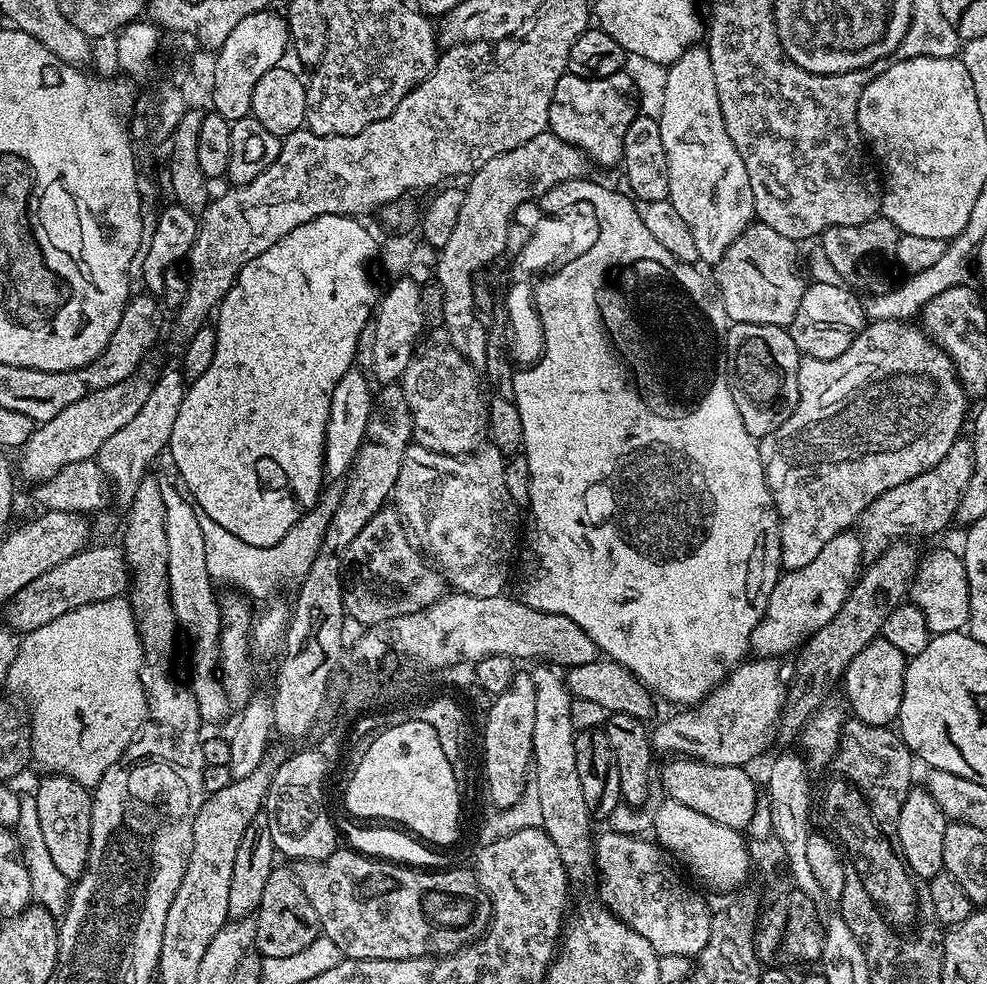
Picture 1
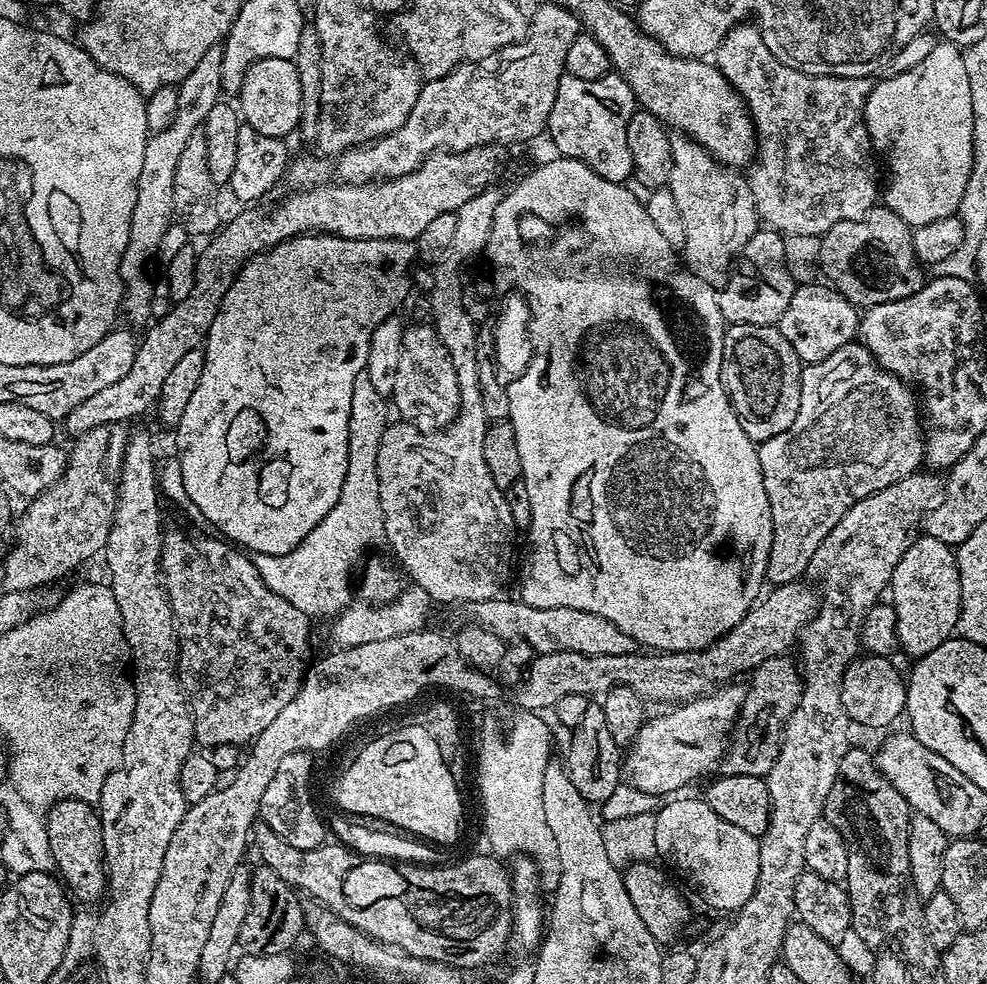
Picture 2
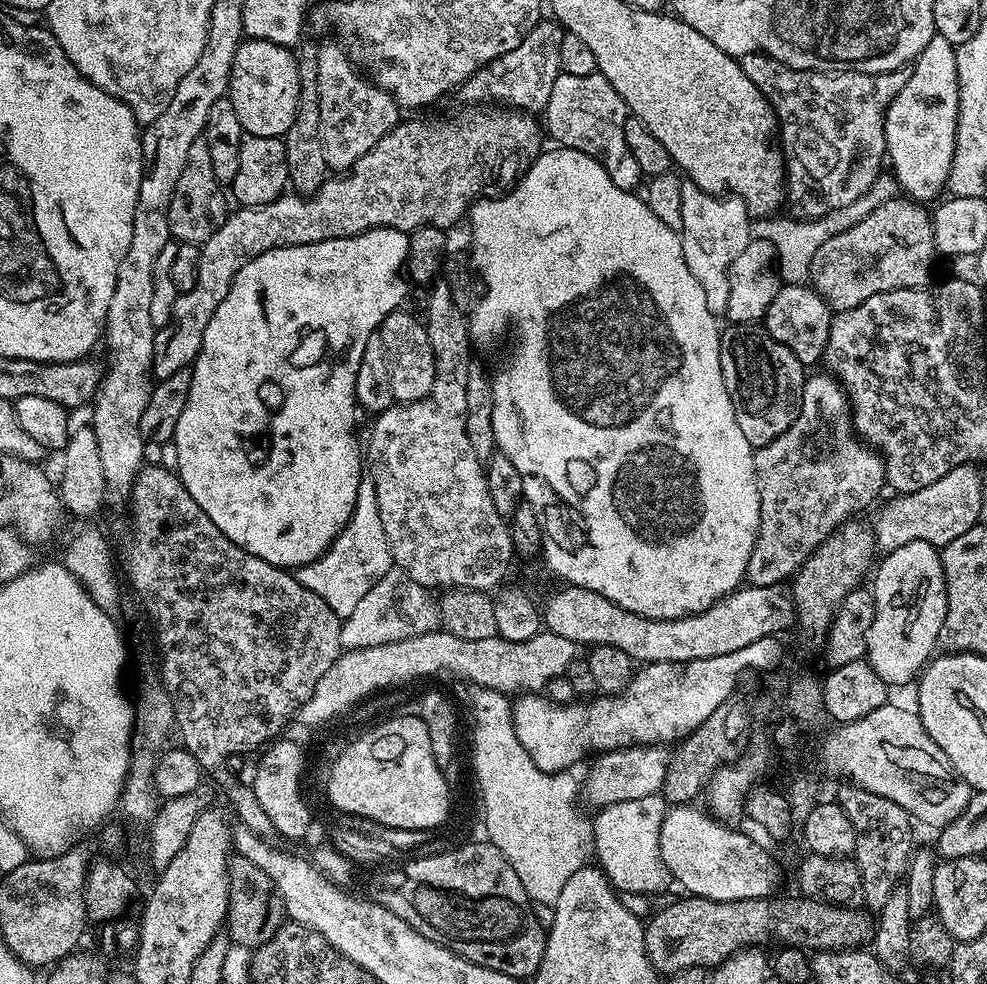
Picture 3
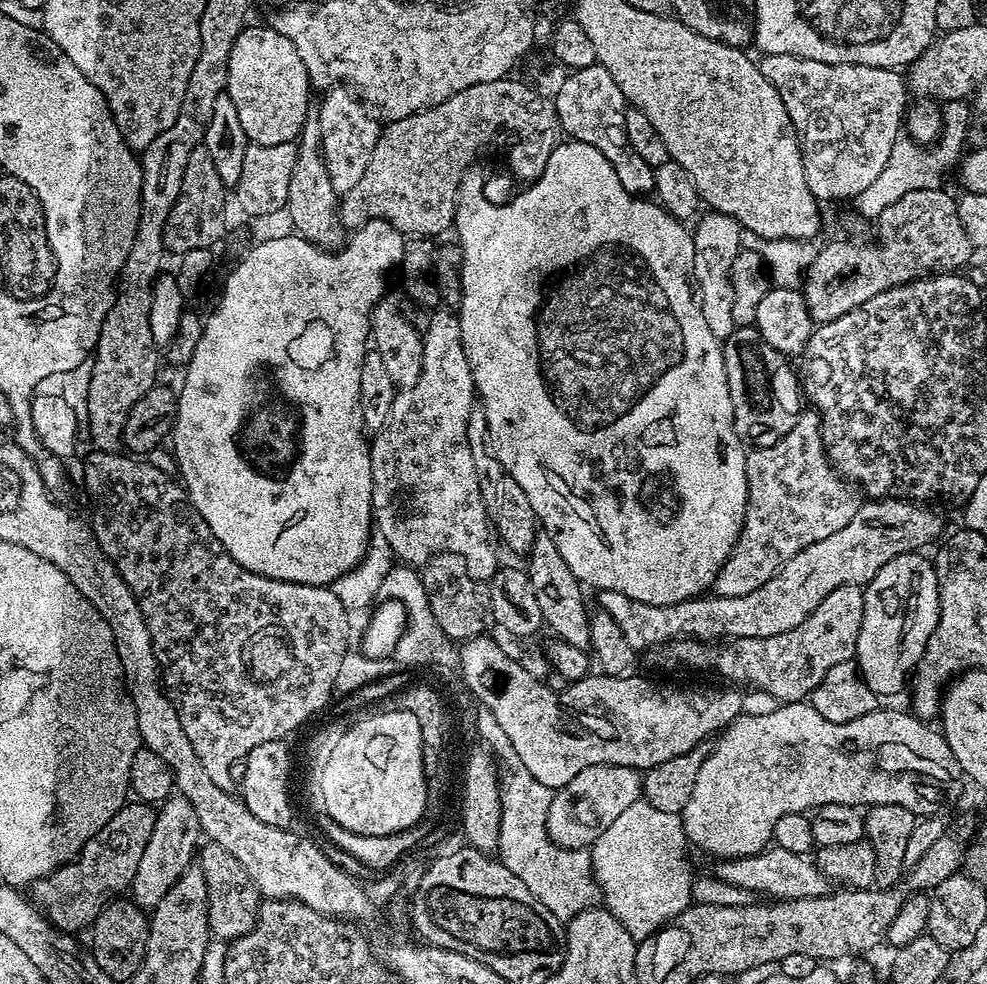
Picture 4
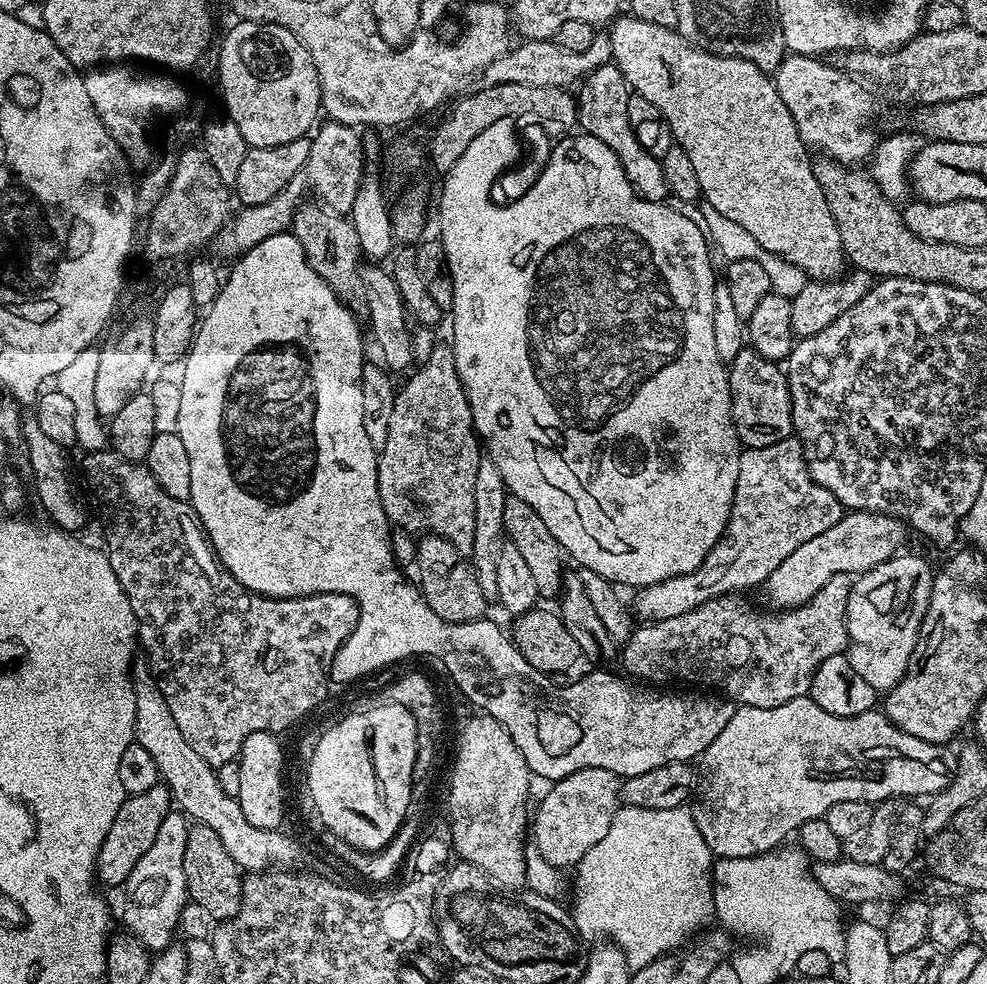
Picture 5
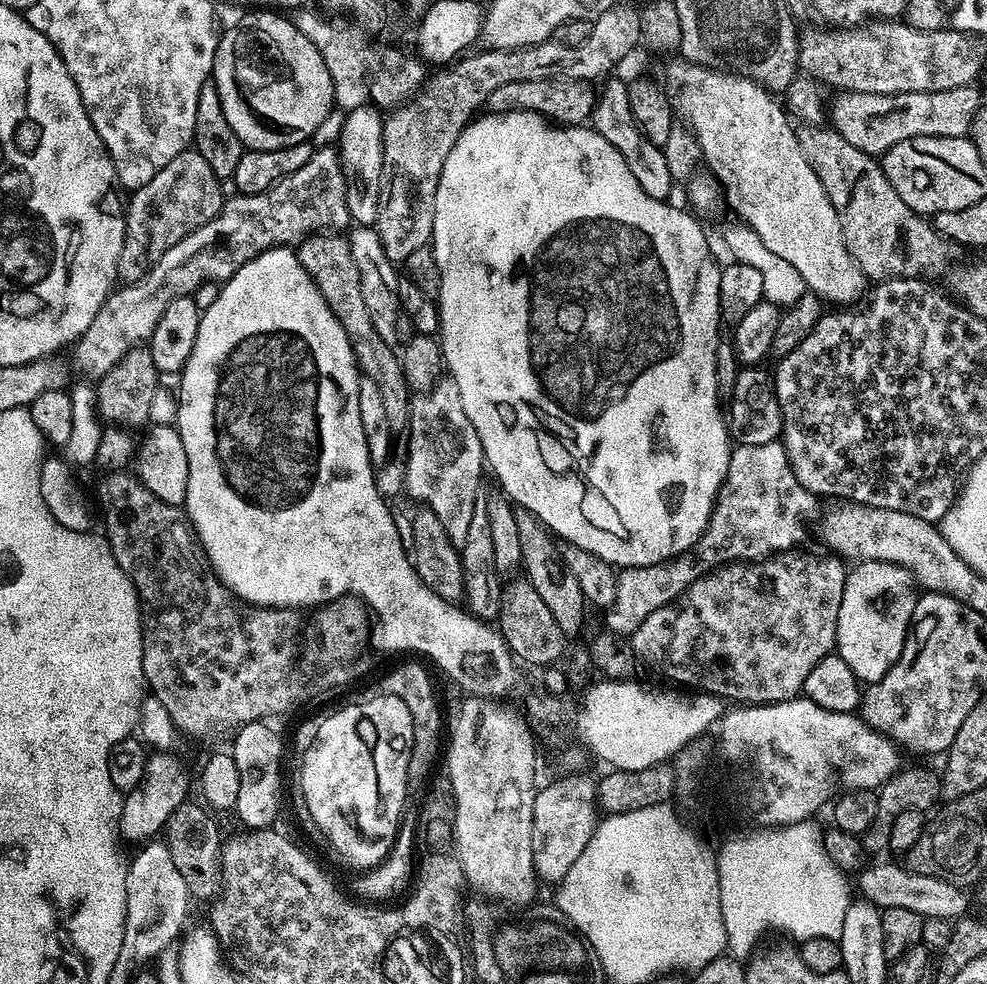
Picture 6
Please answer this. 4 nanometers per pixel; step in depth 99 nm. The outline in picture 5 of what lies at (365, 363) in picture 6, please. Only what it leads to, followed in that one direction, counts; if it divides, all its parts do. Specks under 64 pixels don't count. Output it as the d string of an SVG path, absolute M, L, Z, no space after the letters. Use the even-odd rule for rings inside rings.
M303 203L296 209L290 229L306 254L307 264L331 286L336 296L348 305L353 315L365 315L365 284L361 278L362 266L359 265L360 260L362 261L359 227L353 221L348 222L347 217L334 213L319 203L308 203Z

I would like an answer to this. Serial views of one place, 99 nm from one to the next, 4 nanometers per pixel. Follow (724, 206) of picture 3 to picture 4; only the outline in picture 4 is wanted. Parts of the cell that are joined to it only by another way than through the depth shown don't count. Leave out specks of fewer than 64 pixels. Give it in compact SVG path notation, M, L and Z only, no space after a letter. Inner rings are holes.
M711 210L705 211L695 221L692 232L692 241L694 242L692 278L698 293L702 318L706 318L706 326L710 326L710 334L714 334L714 338L718 338L722 342L738 327L734 322L732 267L734 258L738 258L738 254L742 250L741 233L741 226L733 216Z

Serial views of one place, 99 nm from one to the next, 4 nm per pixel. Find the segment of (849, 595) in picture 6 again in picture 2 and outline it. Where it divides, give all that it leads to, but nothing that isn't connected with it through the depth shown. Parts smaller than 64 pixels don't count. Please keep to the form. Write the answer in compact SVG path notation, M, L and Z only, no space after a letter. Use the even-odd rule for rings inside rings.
M920 534L902 554L890 585L890 603L896 612L896 638L899 651L911 658L938 650L942 642L956 631L960 613L960 583L953 545L938 542L938 538Z

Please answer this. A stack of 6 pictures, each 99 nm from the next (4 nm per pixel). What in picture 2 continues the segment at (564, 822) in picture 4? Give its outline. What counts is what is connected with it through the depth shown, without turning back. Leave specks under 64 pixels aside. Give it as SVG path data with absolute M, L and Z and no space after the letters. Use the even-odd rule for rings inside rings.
M739 683L717 687L707 694L685 699L676 708L649 719L627 745L622 756L622 776L640 792L648 796L676 794L695 776L723 759L724 749L736 726L736 718L744 706L745 689ZM717 691L717 692L716 692ZM712 692L712 693L711 693ZM708 695L709 696L704 696ZM697 699L697 700L696 700ZM667 792L672 792L668 793Z

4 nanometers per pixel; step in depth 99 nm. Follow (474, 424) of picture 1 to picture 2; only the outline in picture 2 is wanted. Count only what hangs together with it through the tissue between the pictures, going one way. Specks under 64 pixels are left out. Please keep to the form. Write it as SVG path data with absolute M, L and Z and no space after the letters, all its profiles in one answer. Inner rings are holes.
M431 323L408 324L402 334L398 353L398 371L394 381L391 403L400 411L399 419L423 432L439 432L451 422L460 409L458 374L446 346L438 338Z

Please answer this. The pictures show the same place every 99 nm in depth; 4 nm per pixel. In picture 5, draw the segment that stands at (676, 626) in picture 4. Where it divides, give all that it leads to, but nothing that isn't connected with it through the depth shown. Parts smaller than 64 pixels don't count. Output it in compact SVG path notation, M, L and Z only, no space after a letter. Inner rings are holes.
M849 511L830 530L802 542L774 574L770 574L762 585L764 596L776 610L796 608L805 604L830 580L834 574L855 577L861 572L869 572L874 566L892 559L904 544L905 521L897 516L887 516L881 512Z

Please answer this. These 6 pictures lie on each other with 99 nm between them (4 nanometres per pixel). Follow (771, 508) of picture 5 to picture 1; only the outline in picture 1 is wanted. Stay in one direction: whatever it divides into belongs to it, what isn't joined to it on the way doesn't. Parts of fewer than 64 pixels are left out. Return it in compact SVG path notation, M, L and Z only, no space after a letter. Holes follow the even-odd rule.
M874 320L865 323L864 328L850 342L850 346L838 358L829 360L819 360L818 358L801 359L798 366L798 406L778 430L770 434L759 437L760 457L764 467L764 477L768 483L768 488L772 491L772 501L776 504L776 513L780 515L780 566L784 570L798 570L798 566L806 566L818 553L822 546L830 542L840 532L849 531L859 521L860 515L886 490L894 490L894 486L902 486L902 482L910 482L910 478L918 478L926 470L938 466L942 458L946 458L946 453L950 446L954 446L956 440L961 439L960 427L964 424L964 415L968 412L970 397L960 385L960 377L956 374L956 367L952 364L952 359L941 350L937 344L932 343L928 333L923 327L912 322L903 320Z

